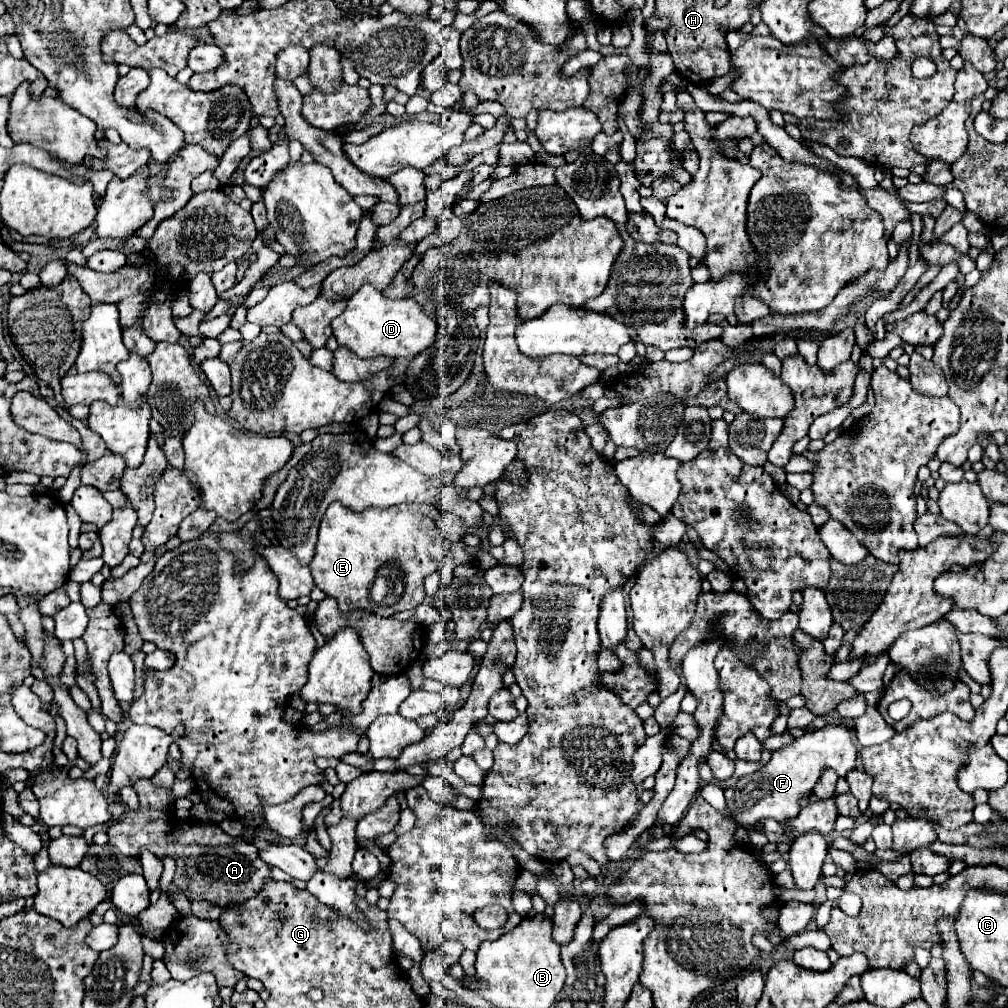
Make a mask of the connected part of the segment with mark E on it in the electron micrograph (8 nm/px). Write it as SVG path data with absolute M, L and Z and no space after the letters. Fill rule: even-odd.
M339 502L329 504L319 526L315 558L309 564L315 586L321 588L327 596L335 598L341 612L367 610L381 618L391 618L397 612L417 608L427 596L423 590L423 580L439 568L441 558L449 552L451 544L461 542L461 534L465 532L461 526L461 518L445 514L443 536L431 516L443 516L443 512L437 510L433 504L399 504L391 508L367 508L363 512L351 512Z

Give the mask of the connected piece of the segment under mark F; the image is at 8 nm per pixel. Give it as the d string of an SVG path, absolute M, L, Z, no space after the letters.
M827 724L825 728L805 732L803 736L795 738L793 744L775 750L767 766L753 772L751 776L739 778L733 788L725 790L727 806L733 818L743 826L753 826L765 818L775 818L777 822L795 818L799 814L801 798L811 796L813 786L825 768L833 768L839 776L847 776L847 772L855 768L855 762L857 748L851 742L849 730L841 724Z

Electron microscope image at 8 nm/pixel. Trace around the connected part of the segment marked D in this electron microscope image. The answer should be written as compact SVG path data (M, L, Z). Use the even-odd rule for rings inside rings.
M363 284L349 300L341 316L333 320L333 336L339 346L347 346L359 358L409 358L427 350L437 340L437 322L429 318L413 298L385 298L371 284Z

